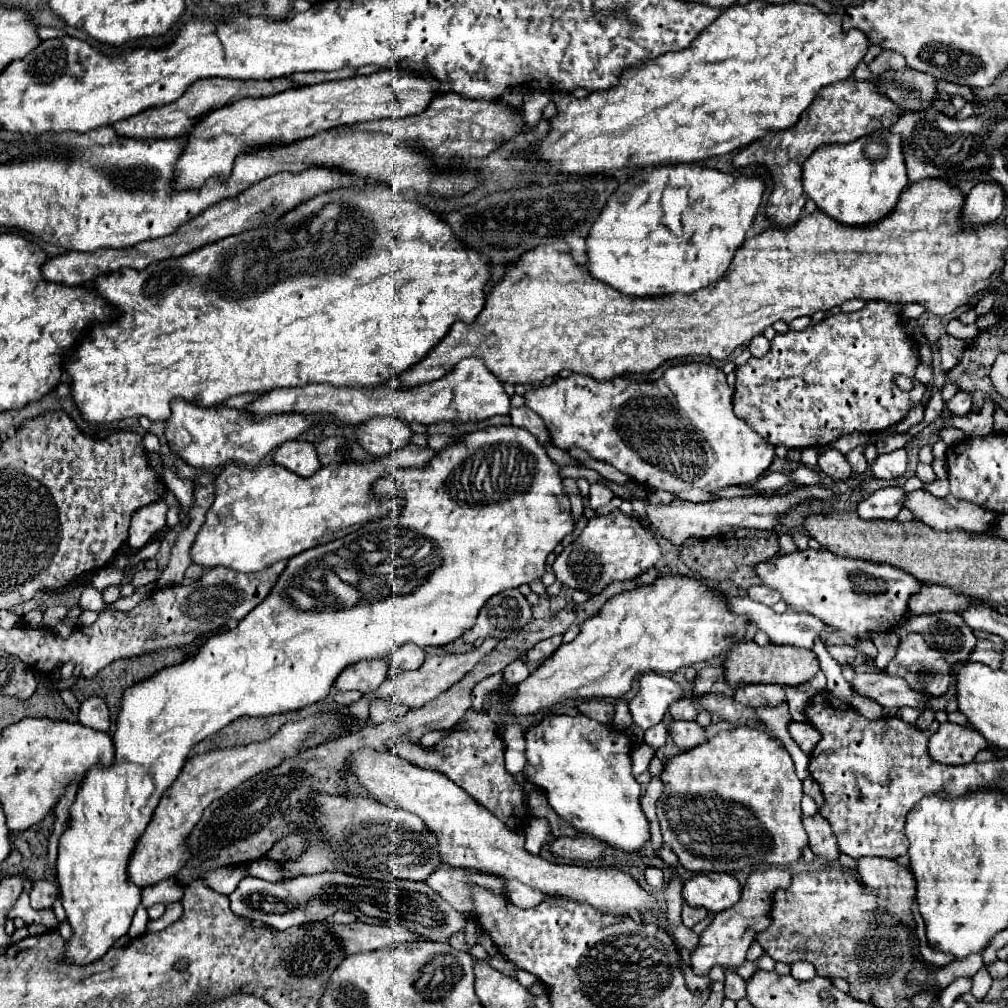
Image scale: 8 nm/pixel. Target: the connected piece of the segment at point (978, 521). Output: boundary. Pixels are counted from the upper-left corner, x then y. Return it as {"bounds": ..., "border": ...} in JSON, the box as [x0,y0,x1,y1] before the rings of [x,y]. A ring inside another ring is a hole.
{"bounds":[906,491,994,533],"border":[[[912,491],[906,495],[906,509],[912,511],[914,519],[924,521],[932,529],[938,531],[976,531],[984,533],[990,529],[994,521],[994,513],[986,509],[978,509],[976,505],[966,505],[966,501],[958,501],[956,497],[938,499],[928,491]]]}

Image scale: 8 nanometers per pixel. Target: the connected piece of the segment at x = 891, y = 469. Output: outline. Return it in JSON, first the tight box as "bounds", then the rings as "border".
{"bounds":[872,449,906,479],"border":[[[898,449],[886,455],[878,455],[878,459],[872,463],[872,475],[878,479],[900,479],[906,471],[906,449]]]}

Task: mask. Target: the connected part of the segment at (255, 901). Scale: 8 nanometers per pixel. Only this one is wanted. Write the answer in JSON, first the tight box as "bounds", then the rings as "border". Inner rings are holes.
{"bounds":[230,873,468,941],"border":[[[318,873],[300,875],[280,883],[270,883],[258,877],[244,877],[234,893],[230,893],[230,907],[236,915],[260,921],[274,929],[288,929],[294,925],[304,925],[310,921],[324,921],[332,917],[338,909],[350,911],[362,923],[382,923],[382,925],[402,925],[420,937],[430,941],[448,941],[456,931],[462,931],[468,919],[462,913],[454,913],[438,893],[434,893],[426,883],[416,881],[374,881],[352,877],[346,873]],[[266,903],[284,903],[284,913],[270,913]]]}

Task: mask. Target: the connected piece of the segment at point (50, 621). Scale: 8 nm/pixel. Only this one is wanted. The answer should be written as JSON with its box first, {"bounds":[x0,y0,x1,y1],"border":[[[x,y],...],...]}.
{"bounds":[42,605,66,627],"border":[[[62,605],[62,607],[50,607],[50,609],[46,609],[44,611],[44,617],[42,617],[42,623],[46,625],[46,627],[54,627],[54,625],[58,625],[62,619],[64,619],[64,615],[66,615],[66,607]]]}

